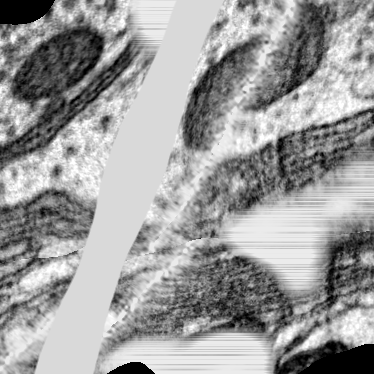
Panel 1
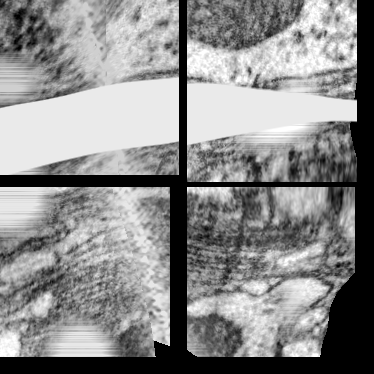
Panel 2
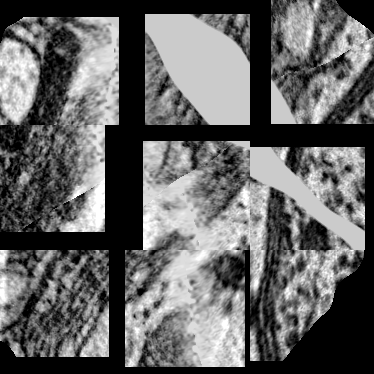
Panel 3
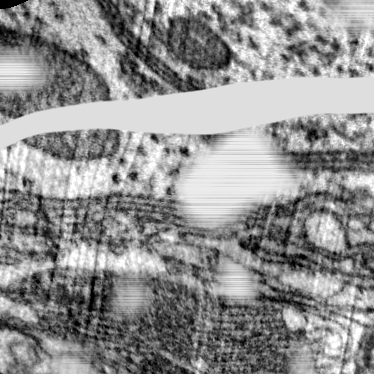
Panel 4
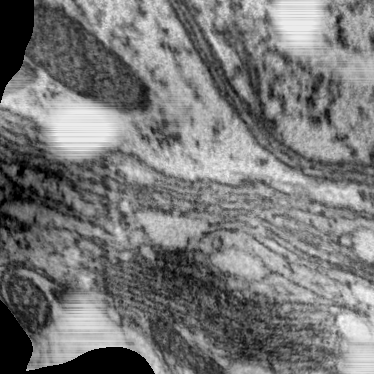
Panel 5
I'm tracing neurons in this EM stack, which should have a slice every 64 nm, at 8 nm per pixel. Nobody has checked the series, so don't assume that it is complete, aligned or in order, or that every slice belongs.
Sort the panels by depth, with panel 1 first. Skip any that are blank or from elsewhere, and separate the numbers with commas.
1, 2, 4, 3, 5

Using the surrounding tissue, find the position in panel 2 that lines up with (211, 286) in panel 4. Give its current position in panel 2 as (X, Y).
(113, 253)

